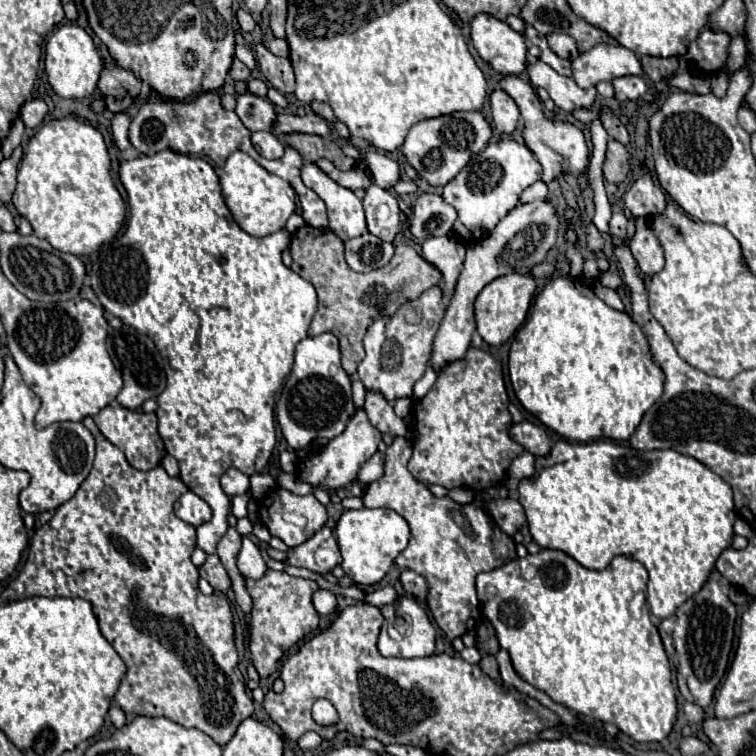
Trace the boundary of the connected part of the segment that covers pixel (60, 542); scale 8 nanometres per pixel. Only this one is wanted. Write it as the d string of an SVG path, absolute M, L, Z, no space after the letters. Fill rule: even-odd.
M84 418L82 424L96 438L96 460L92 472L74 498L62 504L54 512L52 520L36 530L28 548L26 564L6 588L6 596L10 600L24 600L30 596L68 596L88 600L98 618L100 632L128 666L114 702L124 712L164 716L186 728L198 728L214 738L216 744L224 746L236 732L238 724L252 716L254 706L238 670L230 604L220 594L204 596L196 588L198 570L190 560L196 546L196 528L176 518L172 510L174 502L188 488L180 478L168 476L162 466L148 472L132 468L124 452L102 436L92 418ZM188 644L196 650L190 650Z

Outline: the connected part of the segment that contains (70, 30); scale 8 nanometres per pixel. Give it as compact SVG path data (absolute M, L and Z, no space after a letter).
M74 24L58 26L46 40L46 54L44 54L46 74L52 90L62 98L92 98L96 92L96 84L102 72L102 58L94 46L90 34L84 28Z

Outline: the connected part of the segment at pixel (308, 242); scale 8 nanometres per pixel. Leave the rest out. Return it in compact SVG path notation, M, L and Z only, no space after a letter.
M302 226L292 234L290 252L292 252L292 270L304 280L312 282L318 292L318 312L310 324L308 336L318 336L322 332L332 332L340 340L342 350L342 368L348 374L356 372L356 366L364 356L364 334L368 326L382 316L394 316L394 312L406 302L416 300L422 292L438 286L442 282L442 272L424 260L412 246L400 244L392 260L368 274L354 272L344 258L344 242L330 232L330 228L312 228Z

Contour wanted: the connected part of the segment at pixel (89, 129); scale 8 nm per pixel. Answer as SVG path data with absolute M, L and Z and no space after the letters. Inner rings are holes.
M74 118L48 120L34 134L28 144L28 152L22 156L18 166L18 184L12 196L12 204L18 214L30 222L38 238L48 240L54 248L74 256L88 256L106 240L112 240L122 228L126 216L124 200L112 180L110 154L102 134L91 124Z

